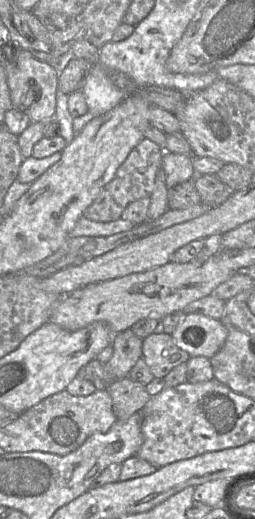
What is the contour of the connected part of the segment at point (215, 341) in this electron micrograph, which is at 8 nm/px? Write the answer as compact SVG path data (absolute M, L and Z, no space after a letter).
M181 314L172 333L175 345L190 357L212 358L224 345L228 331L216 320L201 314Z

